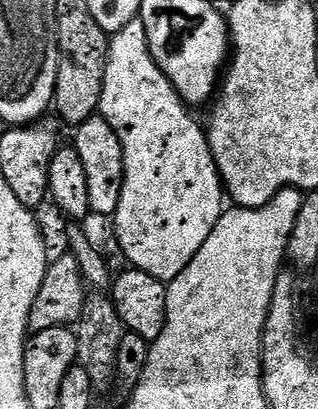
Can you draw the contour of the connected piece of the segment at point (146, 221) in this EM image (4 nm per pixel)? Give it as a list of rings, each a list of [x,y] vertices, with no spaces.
[[[142,19],[129,21],[125,29],[110,36],[98,114],[117,133],[123,150],[123,188],[113,216],[115,235],[124,257],[134,270],[164,281],[178,277],[189,261],[193,261],[225,210],[223,183],[204,128],[200,120],[198,123],[187,111],[190,111],[188,106],[149,53]]]

